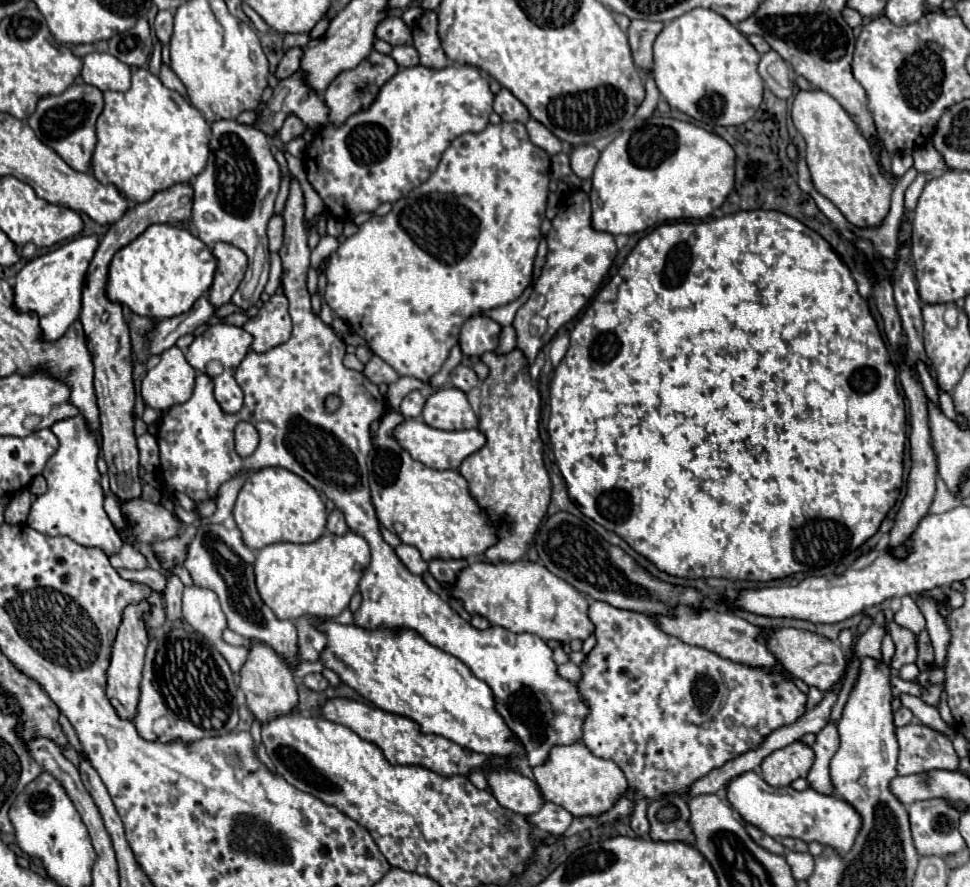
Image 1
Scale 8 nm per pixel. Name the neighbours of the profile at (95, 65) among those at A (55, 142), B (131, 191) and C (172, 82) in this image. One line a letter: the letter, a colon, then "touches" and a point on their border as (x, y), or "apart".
A: touches (92, 84)
B: touches (122, 91)
C: apart

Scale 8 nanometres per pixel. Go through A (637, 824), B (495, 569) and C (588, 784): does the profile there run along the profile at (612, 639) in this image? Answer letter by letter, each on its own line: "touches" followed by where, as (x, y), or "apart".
A: touches (644, 797)
B: touches (590, 618)
C: touches (612, 762)

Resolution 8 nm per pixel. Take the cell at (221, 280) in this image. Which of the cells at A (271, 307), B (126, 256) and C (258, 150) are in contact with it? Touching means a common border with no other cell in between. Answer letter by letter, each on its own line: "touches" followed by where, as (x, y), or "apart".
A: apart
B: touches (215, 270)
C: touches (245, 268)

